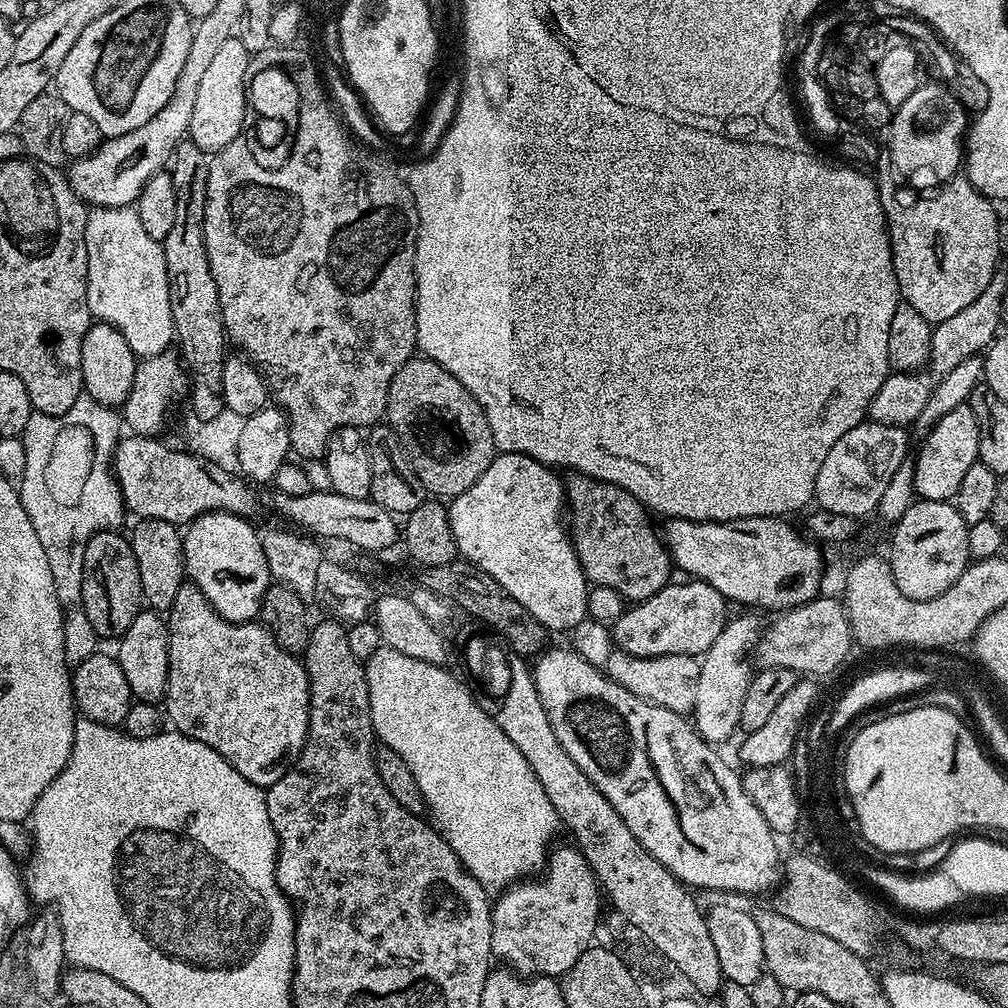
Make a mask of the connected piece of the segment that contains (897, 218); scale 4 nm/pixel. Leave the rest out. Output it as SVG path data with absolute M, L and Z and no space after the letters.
M888 176L879 177L878 187L880 201L884 207L884 216L888 220L888 236L892 240L894 274L898 278L903 303L914 306L914 310L918 310L918 314L922 314L922 318L926 318L933 326L946 322L946 318L954 318L954 314L958 314L958 310L966 310L966 306L970 306L970 302L974 302L978 298L978 294L982 294L982 290L986 290L986 286L990 286L993 276L998 271L996 263L1000 260L1000 220L996 217L995 210L992 209L995 208L993 201L979 192L977 188L972 187L964 178L956 178L945 183L942 187L944 189L934 193L933 196L919 196L918 193L911 192L908 188L896 188L895 182Z

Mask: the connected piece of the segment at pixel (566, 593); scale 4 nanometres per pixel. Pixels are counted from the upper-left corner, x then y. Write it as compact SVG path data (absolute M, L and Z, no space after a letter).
M501 452L492 459L474 486L451 497L447 509L457 553L494 578L494 582L520 602L549 633L567 633L588 616L590 582L584 576L566 527L565 481L552 472L555 471L549 465L521 452Z

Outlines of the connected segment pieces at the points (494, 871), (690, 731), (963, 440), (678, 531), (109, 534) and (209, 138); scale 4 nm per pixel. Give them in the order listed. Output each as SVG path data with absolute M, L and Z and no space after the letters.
M380 647L366 662L372 730L383 747L394 750L394 754L398 754L398 758L402 758L406 762L406 766L410 766L410 774L414 774L414 782L418 782L418 790L424 795L424 806L431 823L440 833L440 837L448 843L450 850L454 850L454 854L460 859L460 864L485 889L503 890L525 878L535 877L545 867L550 855L550 845L553 843L553 841L551 842L552 835L555 834L556 828L558 829L556 811L554 806L550 806L550 798L546 798L546 790L542 790L542 782L538 782L534 770L530 770L526 758L522 758L518 746L514 746L514 742L510 742L510 738L506 738L506 734L502 734L502 730L498 730L498 726L494 726L490 714L486 714L486 710L482 710L482 706L470 691L469 685L465 681L464 685L458 677L451 676L447 672L448 670L447 667L439 664L410 658L410 654L398 654L398 650L393 648Z
M571 647L550 648L535 657L531 669L538 698L542 698L542 706L546 706L546 718L550 718L550 726L554 726L562 750L566 750L566 754L574 758L574 766L602 790L606 802L610 802L622 822L630 826L630 834L634 834L666 870L693 889L717 888L720 892L745 892L748 896L771 893L782 879L782 855L776 849L777 837L772 827L758 814L758 806L750 802L738 772L736 776L735 770L716 753L719 751L703 740L683 715L636 697L590 666L590 662Z
M967 404L950 410L919 441L920 449L914 452L914 486L921 500L951 501L958 494L962 478L970 471L970 466L978 463L978 422Z
M783 516L726 522L668 518L663 521L662 539L673 565L679 571L681 568L685 577L714 586L733 605L749 604L752 610L787 610L816 599L821 591L820 575L824 572L821 545L788 522Z
M116 530L95 532L86 542L80 604L86 618L90 618L90 626L94 626L100 638L123 636L144 604L142 578L138 574L138 562L134 558L131 539L120 534Z
M238 38L222 42L222 47L217 51L215 58L210 61L210 66L206 69L201 84L198 85L198 95L194 102L194 114L190 118L187 139L192 140L194 146L198 146L203 152L209 154L221 152L226 146L230 146L230 142L234 142L234 138L238 138L244 131L246 123L246 85L250 79L249 59L250 53Z

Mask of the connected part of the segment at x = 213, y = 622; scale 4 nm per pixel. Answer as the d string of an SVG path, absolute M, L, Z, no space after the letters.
M185 582L166 613L168 626L168 689L164 691L163 711L172 719L171 727L183 736L206 742L218 750L242 778L267 790L288 773L288 767L308 737L308 675L299 655L286 651L260 622L231 624L210 606L198 586Z

